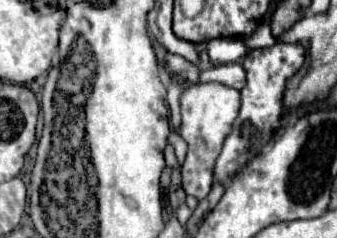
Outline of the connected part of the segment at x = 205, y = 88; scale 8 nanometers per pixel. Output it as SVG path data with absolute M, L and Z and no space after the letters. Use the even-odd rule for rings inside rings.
M198 83L184 89L180 97L182 105L182 127L180 135L188 143L188 153L182 163L182 187L188 195L204 199L212 189L214 163L222 151L224 139L232 131L232 123L240 109L240 93L222 83Z

